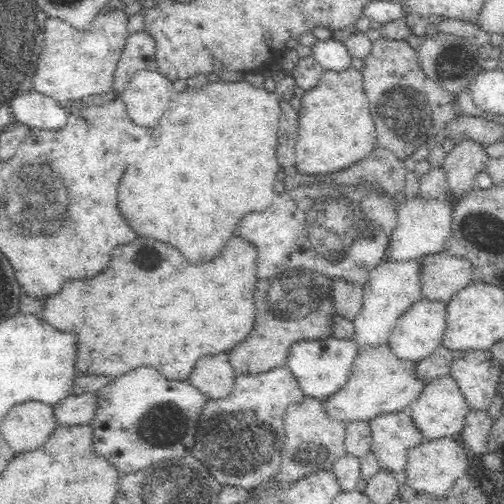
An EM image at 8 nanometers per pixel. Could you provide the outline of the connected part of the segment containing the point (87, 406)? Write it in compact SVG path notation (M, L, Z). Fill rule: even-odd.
M98 391L72 393L54 405L60 425L84 424L94 420L98 408L100 408Z

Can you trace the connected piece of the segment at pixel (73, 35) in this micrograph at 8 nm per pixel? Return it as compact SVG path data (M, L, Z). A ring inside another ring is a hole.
M120 6L114 10L103 11L86 29L79 29L62 18L49 17L46 22L44 52L41 53L33 77L33 89L48 94L69 106L86 103L87 99L112 90L118 61L124 51L127 39L130 37L130 18L132 16L124 9L123 6Z

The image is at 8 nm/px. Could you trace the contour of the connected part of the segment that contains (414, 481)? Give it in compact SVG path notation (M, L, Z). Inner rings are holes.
M459 436L422 439L418 444L411 446L405 474L407 483L416 491L430 492L435 498L444 498L462 473L468 470L471 463L471 453Z

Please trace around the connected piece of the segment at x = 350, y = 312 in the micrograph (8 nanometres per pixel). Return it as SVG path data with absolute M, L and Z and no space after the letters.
M334 279L334 305L340 316L351 321L358 318L364 308L364 286Z

